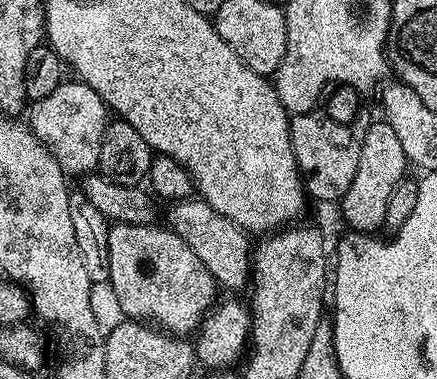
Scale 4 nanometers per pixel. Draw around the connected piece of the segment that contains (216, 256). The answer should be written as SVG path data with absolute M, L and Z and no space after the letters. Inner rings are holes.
M192 195L185 201L176 201L170 206L166 224L177 236L189 243L189 251L205 263L205 267L213 275L216 286L227 289L248 288L253 268L253 241L242 227L225 219L209 203ZM251 240L251 241L250 241Z

